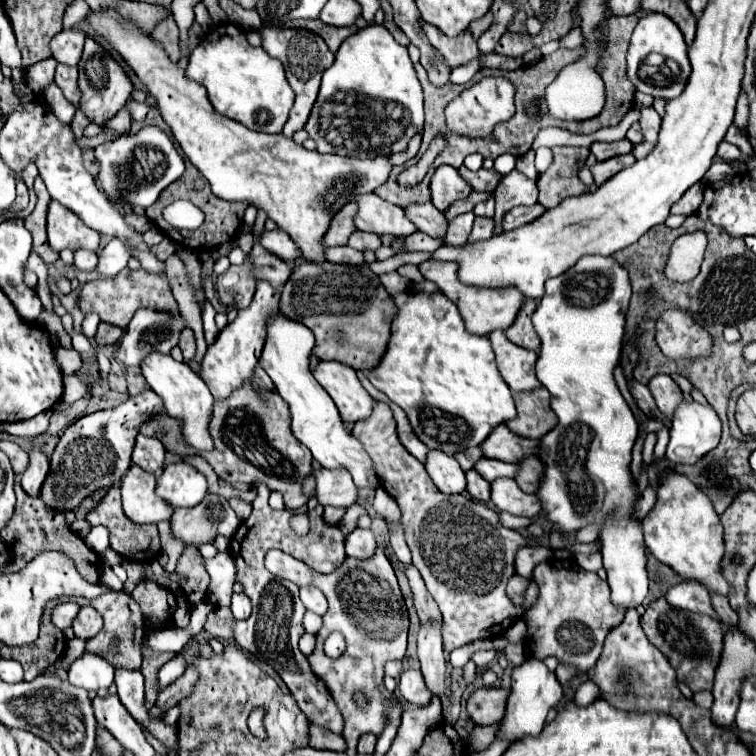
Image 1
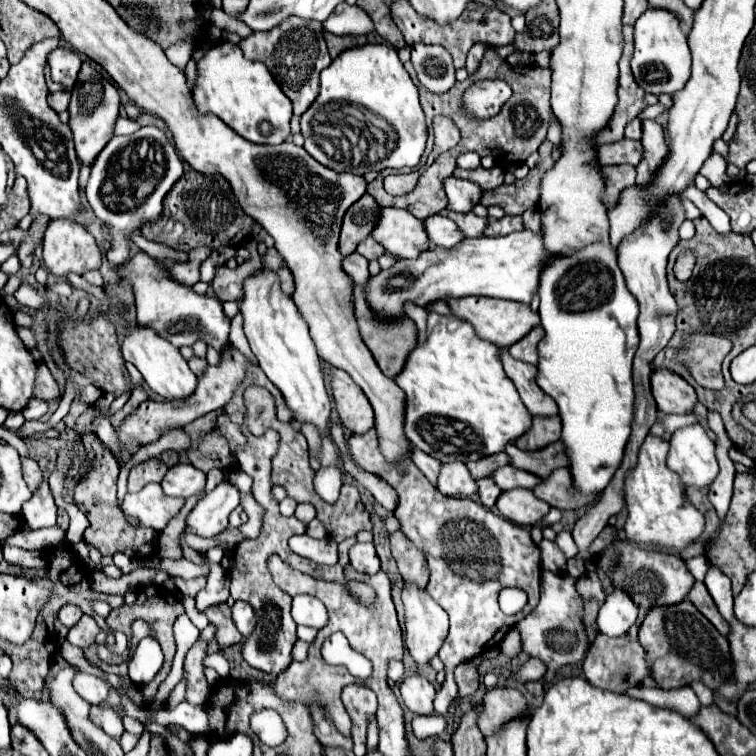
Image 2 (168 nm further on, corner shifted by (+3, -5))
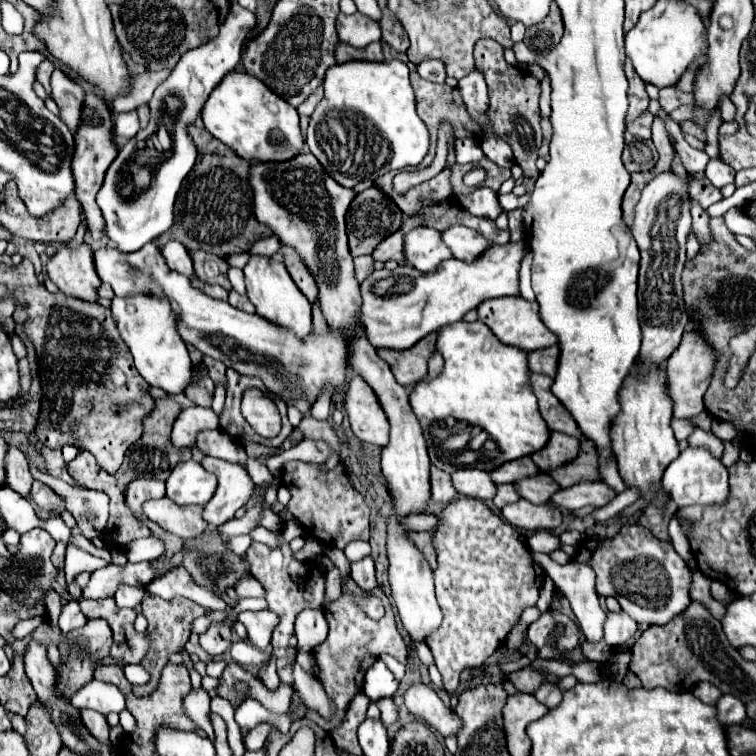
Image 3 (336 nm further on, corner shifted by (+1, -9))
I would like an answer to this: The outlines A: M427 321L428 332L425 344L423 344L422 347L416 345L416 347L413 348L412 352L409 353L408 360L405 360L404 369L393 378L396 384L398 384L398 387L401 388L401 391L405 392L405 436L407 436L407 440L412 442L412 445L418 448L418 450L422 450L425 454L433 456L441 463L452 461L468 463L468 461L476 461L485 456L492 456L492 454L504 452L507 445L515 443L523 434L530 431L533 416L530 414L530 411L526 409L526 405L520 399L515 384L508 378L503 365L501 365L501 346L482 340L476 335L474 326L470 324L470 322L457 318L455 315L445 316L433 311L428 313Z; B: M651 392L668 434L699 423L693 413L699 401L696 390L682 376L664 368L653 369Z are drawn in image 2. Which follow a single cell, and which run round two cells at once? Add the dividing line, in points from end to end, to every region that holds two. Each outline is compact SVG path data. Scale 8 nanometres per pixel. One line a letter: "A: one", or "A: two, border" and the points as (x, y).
A: one
B: two, border (692, 413), (676, 414), (660, 414)

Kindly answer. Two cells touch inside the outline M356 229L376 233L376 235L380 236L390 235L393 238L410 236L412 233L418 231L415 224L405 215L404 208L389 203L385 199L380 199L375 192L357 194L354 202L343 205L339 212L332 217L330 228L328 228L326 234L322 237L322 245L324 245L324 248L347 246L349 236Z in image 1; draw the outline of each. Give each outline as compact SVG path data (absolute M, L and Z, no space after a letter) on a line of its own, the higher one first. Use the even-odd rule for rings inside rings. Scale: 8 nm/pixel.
M375 192L357 194L354 198L357 211L354 216L356 229L393 238L416 233L415 224L405 215L404 208L380 199Z
M349 202L343 205L330 222L330 228L322 237L324 248L334 246L347 246L349 236L356 231L354 216L357 211L357 204Z

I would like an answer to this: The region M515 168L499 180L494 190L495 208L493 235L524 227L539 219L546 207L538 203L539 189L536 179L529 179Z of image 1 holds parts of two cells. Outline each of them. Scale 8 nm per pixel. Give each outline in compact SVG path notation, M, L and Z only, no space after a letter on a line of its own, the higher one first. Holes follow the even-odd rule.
M515 168L499 180L494 190L495 208L492 217L494 221L493 235L504 233L502 227L503 216L517 205L535 205L538 203L539 189L536 179L529 179L529 173L523 175Z
M535 203L535 205L530 206L517 205L503 216L503 230L504 232L511 231L518 227L524 227L528 225L528 223L533 223L536 219L539 219L545 211L546 207L541 205L541 203Z

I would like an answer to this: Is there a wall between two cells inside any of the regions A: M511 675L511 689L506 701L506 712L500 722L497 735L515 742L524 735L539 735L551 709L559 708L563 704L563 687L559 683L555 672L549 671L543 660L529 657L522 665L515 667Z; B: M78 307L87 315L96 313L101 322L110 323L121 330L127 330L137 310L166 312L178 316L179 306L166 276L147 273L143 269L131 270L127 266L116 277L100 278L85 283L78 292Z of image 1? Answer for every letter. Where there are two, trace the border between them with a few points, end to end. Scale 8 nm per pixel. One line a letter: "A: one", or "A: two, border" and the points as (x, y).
A: one
B: one

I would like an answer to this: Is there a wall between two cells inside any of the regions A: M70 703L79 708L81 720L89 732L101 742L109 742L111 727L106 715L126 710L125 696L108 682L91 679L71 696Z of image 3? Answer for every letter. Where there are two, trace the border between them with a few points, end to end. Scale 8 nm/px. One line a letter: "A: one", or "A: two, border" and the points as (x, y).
A: two, border (80, 711), (83, 708), (89, 708), (105, 715)

